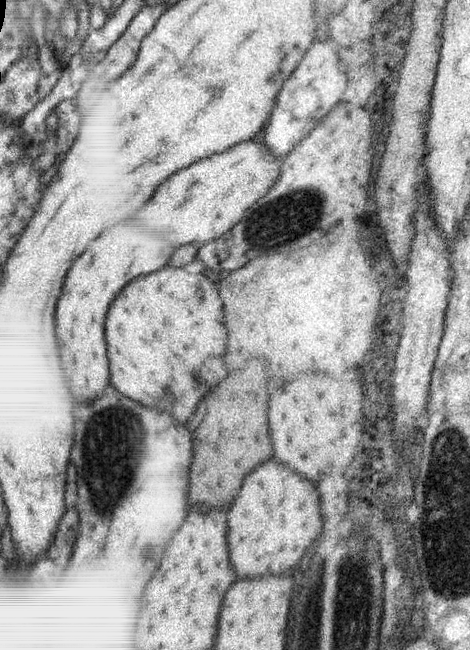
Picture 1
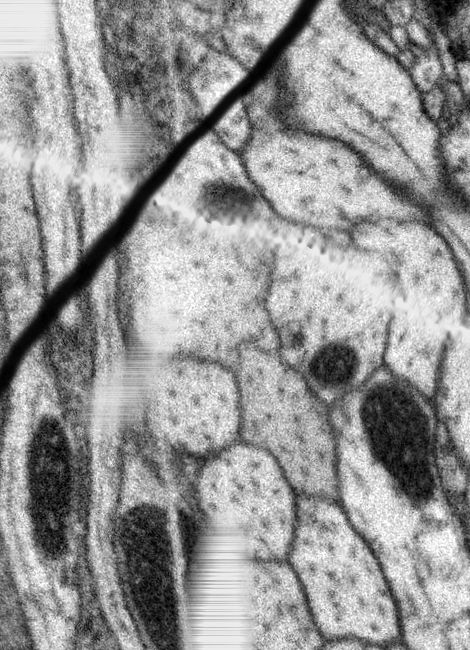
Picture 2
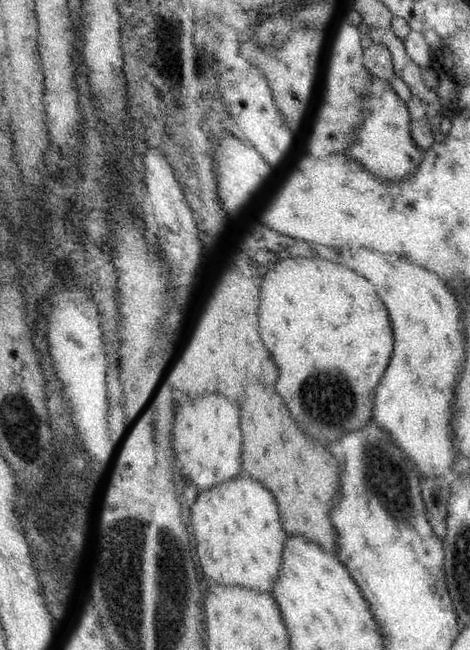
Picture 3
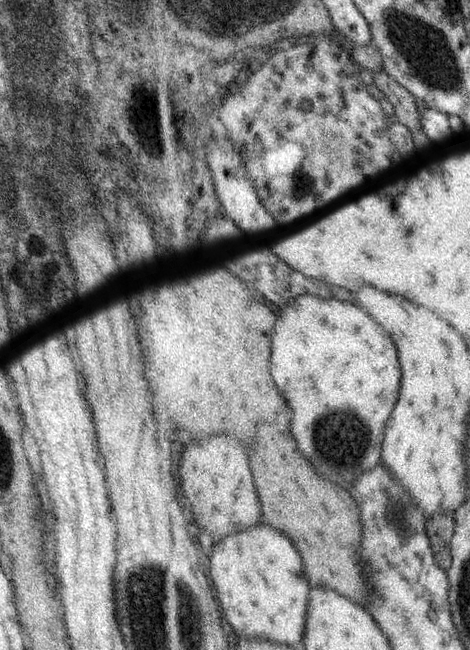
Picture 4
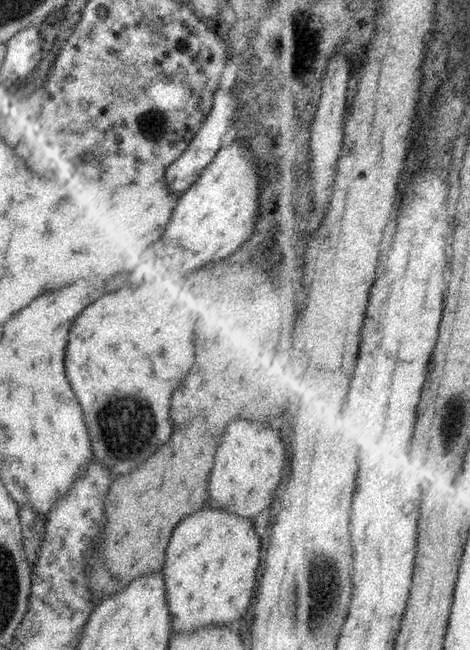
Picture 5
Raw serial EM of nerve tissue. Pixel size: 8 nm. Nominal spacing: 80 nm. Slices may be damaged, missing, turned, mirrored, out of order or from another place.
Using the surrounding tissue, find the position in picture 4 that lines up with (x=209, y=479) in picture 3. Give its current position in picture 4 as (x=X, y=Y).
(x=219, y=518)

